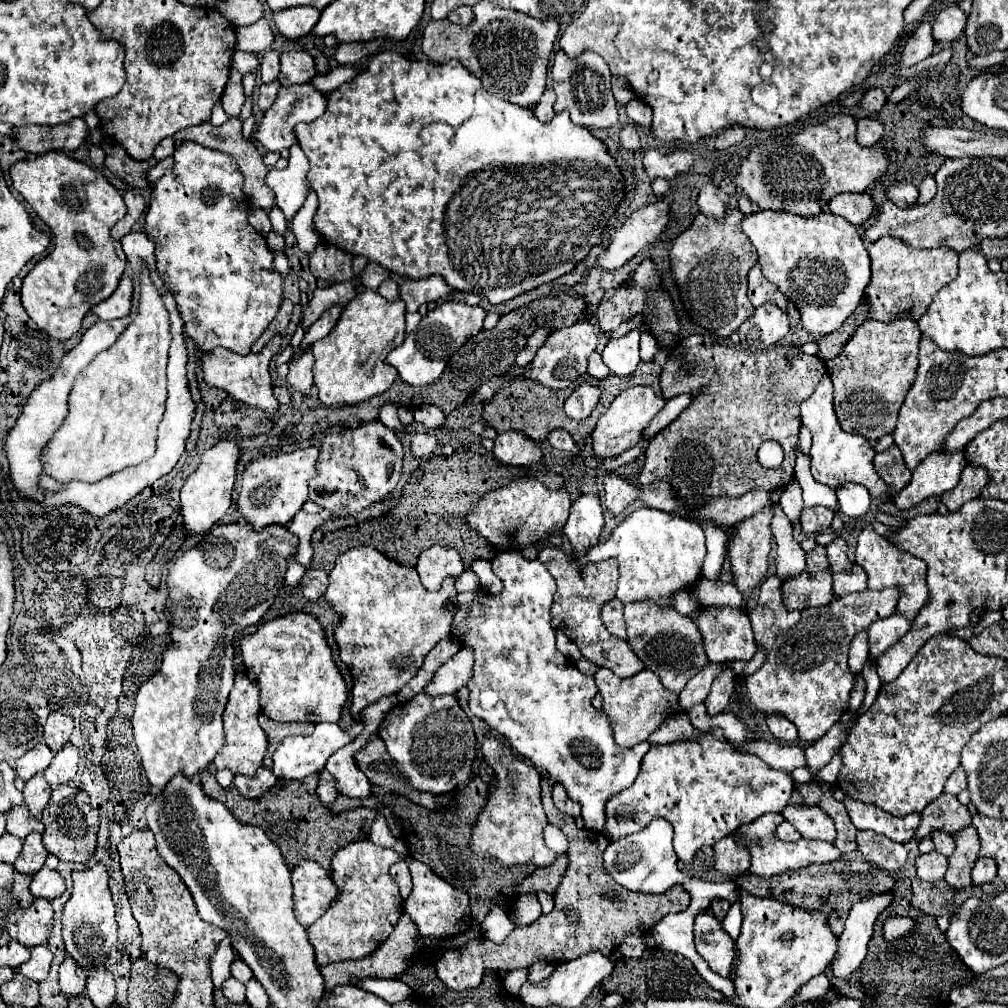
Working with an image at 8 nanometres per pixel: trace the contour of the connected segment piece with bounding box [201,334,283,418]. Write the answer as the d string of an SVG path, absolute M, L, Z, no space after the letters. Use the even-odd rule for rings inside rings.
M275 334L261 352L257 354L247 354L239 356L237 352L231 352L227 348L213 348L209 352L203 352L201 356L201 368L203 368L203 378L209 386L225 390L229 396L233 396L239 402L245 402L247 406L261 408L267 412L271 418L279 412L279 402L273 398L273 386L271 386L271 376L269 376L269 362L275 354L281 350L281 334Z

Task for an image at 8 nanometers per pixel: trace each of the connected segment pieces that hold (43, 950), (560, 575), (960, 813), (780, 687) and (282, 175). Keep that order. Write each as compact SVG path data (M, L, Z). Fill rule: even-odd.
M45 944L33 946L33 948L31 948L31 958L19 966L19 972L21 972L23 976L35 980L35 982L41 982L41 980L45 980L47 974L49 974L51 960L53 960L53 954L51 954L51 950L49 950Z
M545 546L541 550L539 560L547 566L551 576L557 580L557 592L555 592L555 600L551 606L553 630L563 632L567 638L571 638L579 646L581 654L587 660L591 660L597 666L605 666L605 668L613 670L615 676L631 678L631 676L639 674L639 670L643 670L643 664L631 652L631 646L625 640L611 636L603 628L603 622L599 620L601 604L615 598L617 578L619 578L617 568L615 568L615 560L601 560L601 562L579 566L569 552L563 552L559 548L549 548L549 546Z
M941 794L923 810L923 824L915 830L913 840L919 842L923 836L931 834L933 830L945 830L955 834L965 826L971 826L969 810L959 804L957 796Z
M769 576L761 584L761 594L759 594L757 606L749 612L755 640L767 652L767 660L761 666L761 670L745 678L747 698L751 700L751 704L755 704L765 714L781 712L787 718L791 718L799 730L799 740L803 740L803 742L819 740L839 720L839 716L843 712L847 712L849 692L853 688L853 678L855 678L847 666L847 652L849 652L853 636L861 630L867 630L871 622L877 622L877 620L883 620L883 618L895 614L897 594L899 592L895 592L895 588L885 588L879 592L863 590L863 592L853 592L853 594L835 598L827 606L789 612L789 610L785 610L783 600L781 600L781 580L777 576Z
M299 146L289 148L289 166L285 170L271 168L265 176L267 186L275 192L275 202L283 210L285 218L291 220L291 216L297 212L299 206L303 206L303 200L307 196L307 178L309 160L301 152Z

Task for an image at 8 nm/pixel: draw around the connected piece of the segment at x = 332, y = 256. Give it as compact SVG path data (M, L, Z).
M319 244L315 252L309 256L309 268L315 278L325 280L325 282L345 282L353 278L351 272L351 260L353 256L341 248L329 246L329 244Z

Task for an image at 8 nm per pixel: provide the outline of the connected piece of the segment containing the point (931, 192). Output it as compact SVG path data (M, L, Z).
M927 176L921 184L919 184L919 198L917 198L917 204L927 204L933 200L937 188L935 188L935 180L933 176Z

